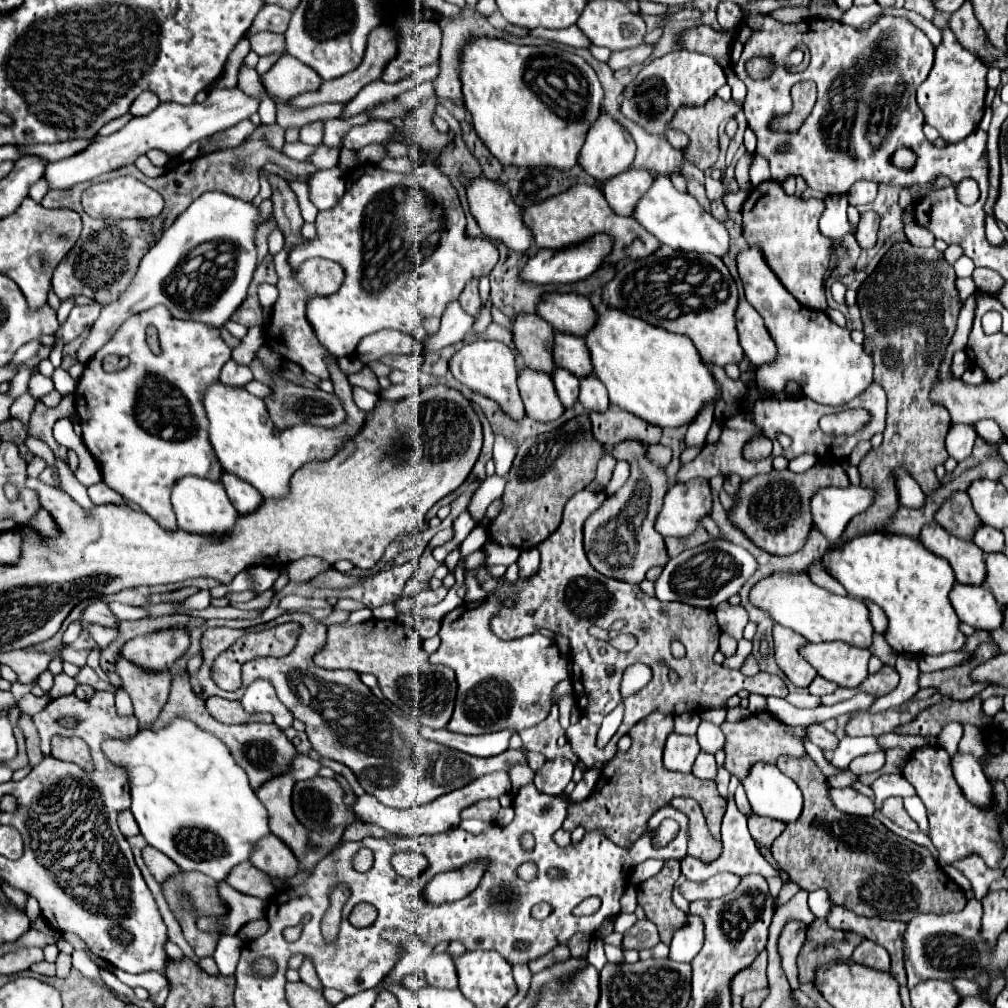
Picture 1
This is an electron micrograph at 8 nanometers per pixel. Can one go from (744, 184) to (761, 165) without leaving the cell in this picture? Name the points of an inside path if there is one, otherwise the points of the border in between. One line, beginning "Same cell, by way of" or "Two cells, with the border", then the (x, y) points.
Two cells, with the border (751, 155), (749, 174), (750, 181), (752, 182), (752, 185), (754, 187)

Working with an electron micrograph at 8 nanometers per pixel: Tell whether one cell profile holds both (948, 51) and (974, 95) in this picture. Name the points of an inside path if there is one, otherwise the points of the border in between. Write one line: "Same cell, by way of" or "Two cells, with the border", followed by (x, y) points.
Same cell, by way of (940, 64)

